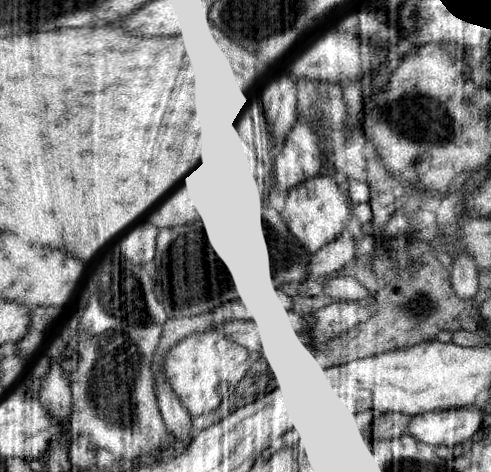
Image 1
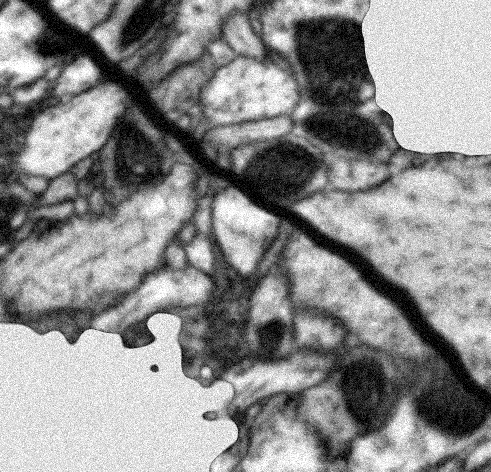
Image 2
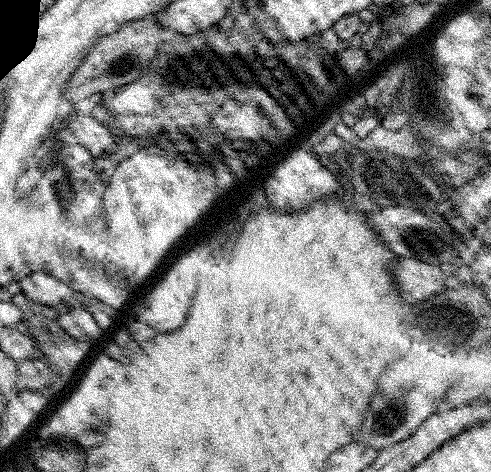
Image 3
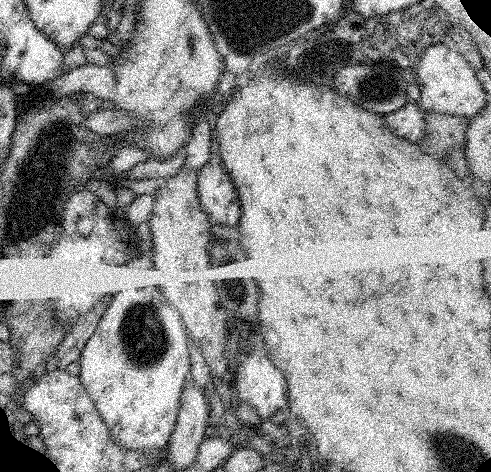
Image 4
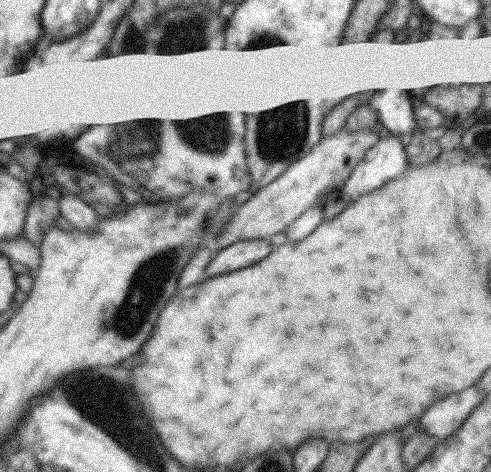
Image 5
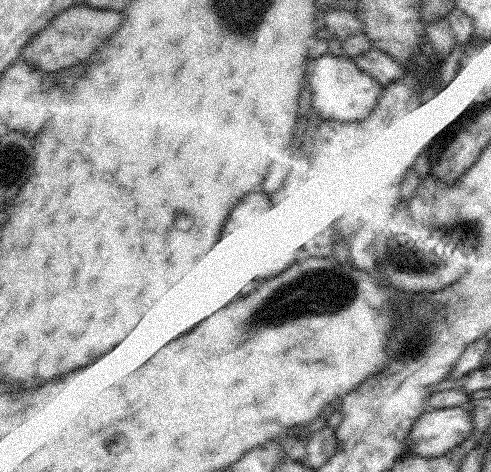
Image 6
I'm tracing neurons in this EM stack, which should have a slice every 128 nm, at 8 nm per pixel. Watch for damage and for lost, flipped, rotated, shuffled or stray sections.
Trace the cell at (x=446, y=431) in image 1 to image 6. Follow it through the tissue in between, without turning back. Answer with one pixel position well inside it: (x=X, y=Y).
(x=433, y=432)

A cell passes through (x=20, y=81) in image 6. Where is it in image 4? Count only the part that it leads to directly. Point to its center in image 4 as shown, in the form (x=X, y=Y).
(x=447, y=81)

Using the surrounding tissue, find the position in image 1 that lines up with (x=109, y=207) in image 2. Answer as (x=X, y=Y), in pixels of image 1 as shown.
(x=451, y=280)

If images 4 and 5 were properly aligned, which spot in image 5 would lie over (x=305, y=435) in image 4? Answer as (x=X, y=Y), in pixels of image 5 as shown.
(x=428, y=160)

